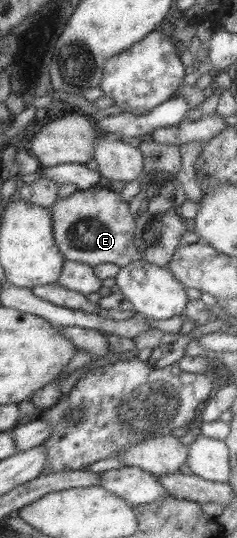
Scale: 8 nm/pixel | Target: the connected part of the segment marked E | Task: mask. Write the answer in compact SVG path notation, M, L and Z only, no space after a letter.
M93 186L86 190L77 189L66 198L57 198L50 208L53 220L53 235L61 255L67 261L80 261L93 267L102 263L114 263L120 268L134 261L144 259L145 250L135 246L135 219L129 212L129 202L123 200L121 193L111 188Z

